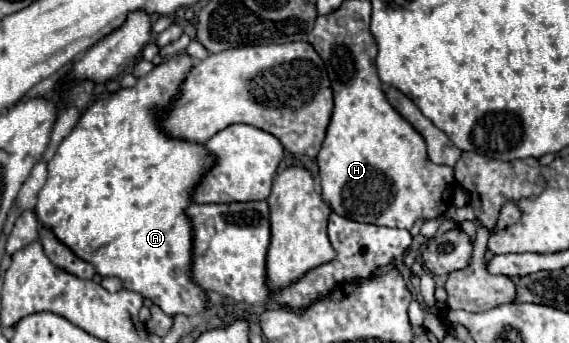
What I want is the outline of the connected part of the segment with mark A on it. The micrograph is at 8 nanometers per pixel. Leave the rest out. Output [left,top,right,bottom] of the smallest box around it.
[34,54,216,316]

